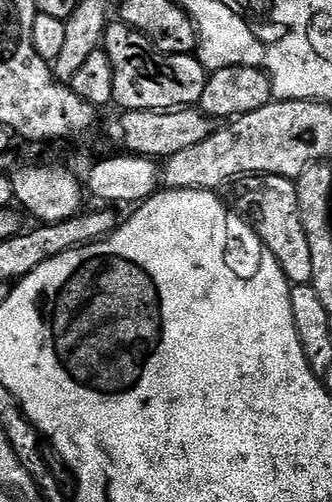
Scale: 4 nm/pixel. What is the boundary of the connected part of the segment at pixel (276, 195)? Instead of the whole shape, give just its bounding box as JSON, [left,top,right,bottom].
[228,174,313,286]

